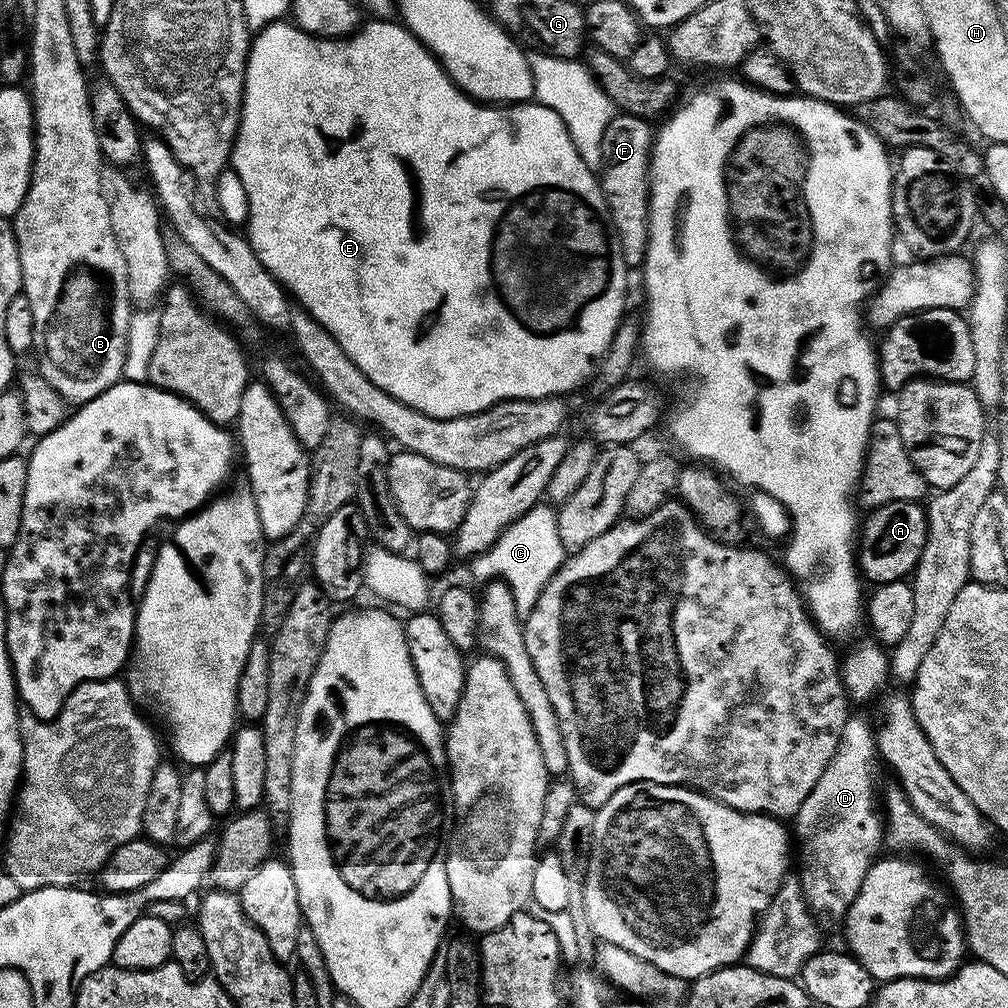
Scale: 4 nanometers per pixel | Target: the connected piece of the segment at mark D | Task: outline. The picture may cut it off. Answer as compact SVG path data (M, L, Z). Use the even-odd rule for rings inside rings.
M856 714L849 715L834 758L830 758L826 770L822 770L822 778L818 778L818 786L810 790L810 798L802 802L794 817L794 844L795 847L796 844L800 847L798 883L808 907L821 917L847 916L848 908L858 898L862 882L877 859L876 851L882 848L886 824L878 807L878 792L876 796L876 764L878 765L878 753L873 725L868 725Z

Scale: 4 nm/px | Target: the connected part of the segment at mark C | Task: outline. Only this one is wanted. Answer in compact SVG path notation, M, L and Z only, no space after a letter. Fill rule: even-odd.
M541 502L526 514L516 519L504 532L501 532L494 546L473 557L473 574L480 582L501 579L511 586L515 608L520 618L528 617L534 608L546 582L557 572L566 559L566 553L558 535L557 511L547 503Z

